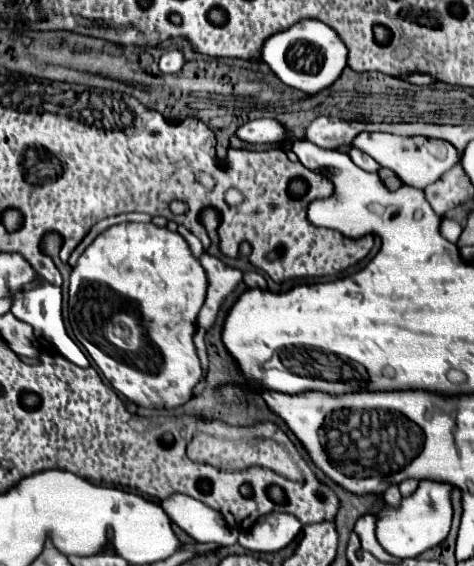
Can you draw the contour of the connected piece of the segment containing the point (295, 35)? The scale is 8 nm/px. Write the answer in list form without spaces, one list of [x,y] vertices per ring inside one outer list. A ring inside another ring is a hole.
[[[318,19],[298,21],[286,31],[270,35],[262,47],[262,61],[272,69],[272,73],[282,83],[296,87],[308,95],[314,95],[332,85],[346,67],[346,57],[348,49],[344,47],[344,41]]]

